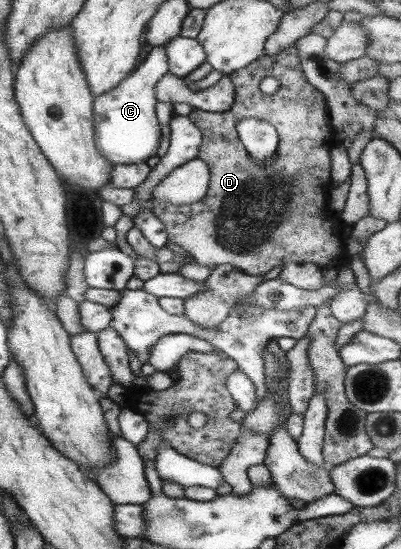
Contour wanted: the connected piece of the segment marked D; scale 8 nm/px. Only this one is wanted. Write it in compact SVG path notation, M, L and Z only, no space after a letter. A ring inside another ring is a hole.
M294 45L291 47L285 47L283 50L280 50L278 54L273 56L261 56L258 60L251 62L251 64L245 67L245 69L234 71L227 76L234 89L233 105L231 105L231 109L222 113L208 113L200 111L199 109L191 109L191 112L189 112L186 117L201 134L201 145L196 157L199 160L202 160L209 169L209 182L207 183L207 192L205 192L205 196L203 196L199 202L193 202L193 204L173 206L173 204L161 204L161 202L157 202L157 204L153 204L151 207L152 213L165 227L168 241L177 244L179 248L185 250L185 252L193 258L193 262L200 264L201 266L215 268L215 266L220 264L230 264L231 266L238 268L243 274L249 276L262 276L266 272L269 272L271 268L279 266L279 264L285 264L286 262L310 262L320 268L327 266L332 262L339 262L341 265L344 264L344 260L349 257L344 249L345 242L347 241L347 237L343 235L345 225L338 223L338 217L327 210L327 194L333 186L330 177L329 151L332 148L335 148L339 142L337 142L335 135L333 134L333 129L329 125L325 98L322 97L315 88L311 87L311 85L307 83L307 80L305 80L305 77L303 77L303 72L301 71L301 67L299 67L299 52L295 50ZM265 77L273 77L280 82L278 90L271 95L265 95L258 91L258 84L261 79ZM245 118L253 118L267 122L269 125L273 126L273 129L277 132L278 145L276 146L276 151L274 152L270 163L261 166L253 159L244 156L244 148L242 147L241 141L237 139L235 127L239 120Z

